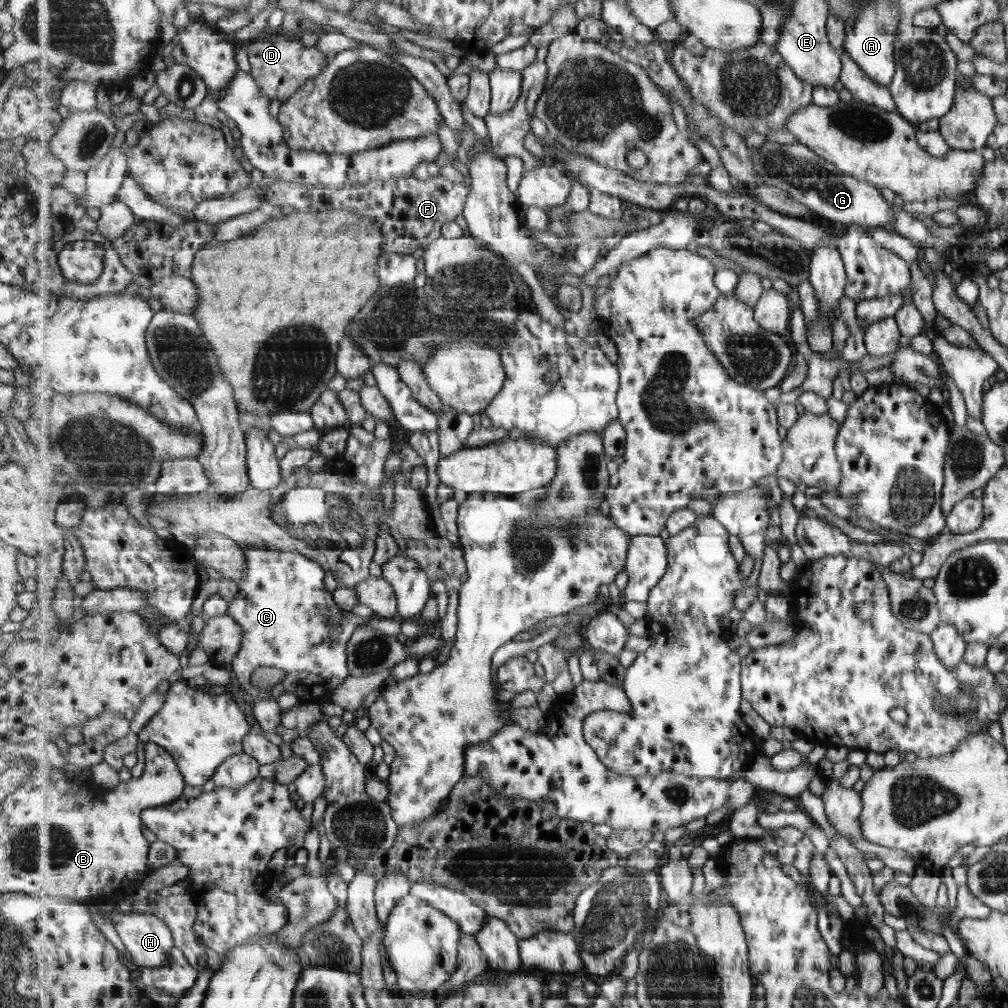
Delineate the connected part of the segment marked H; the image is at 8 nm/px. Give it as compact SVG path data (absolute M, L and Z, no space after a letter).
M115 912L115 926L134 966L159 968L169 963L175 948L174 933L159 915Z

